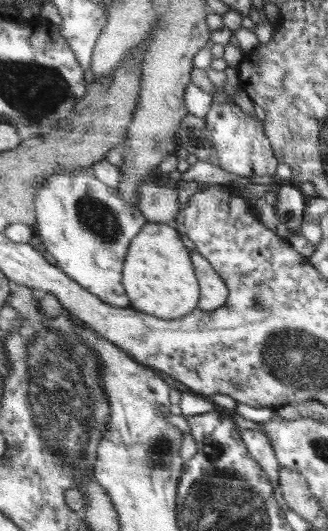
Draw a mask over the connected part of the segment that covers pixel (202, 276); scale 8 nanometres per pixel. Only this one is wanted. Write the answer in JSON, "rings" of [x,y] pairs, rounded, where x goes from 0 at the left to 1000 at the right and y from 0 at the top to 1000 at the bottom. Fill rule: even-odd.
{"rings":[[[598,471],[579,475],[591,484],[595,510],[613,539],[607,580],[646,586],[689,573],[695,542],[689,529],[643,503],[634,488]]]}

